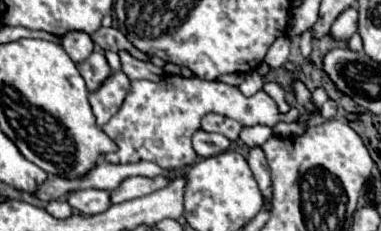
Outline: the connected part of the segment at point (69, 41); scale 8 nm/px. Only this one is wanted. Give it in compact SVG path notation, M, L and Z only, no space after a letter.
M69 32L63 36L63 48L73 62L85 62L93 52L93 40L85 32Z

